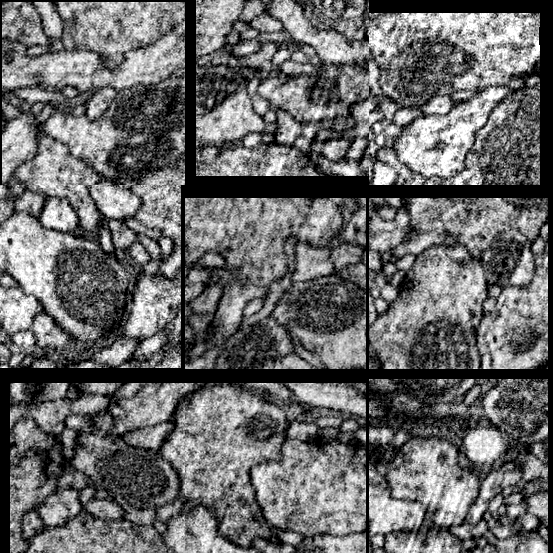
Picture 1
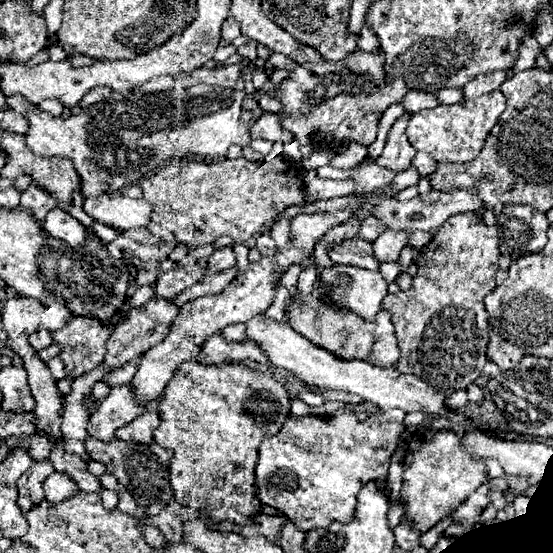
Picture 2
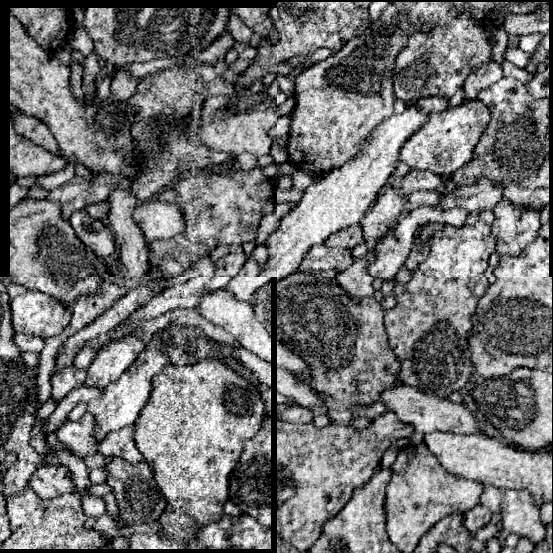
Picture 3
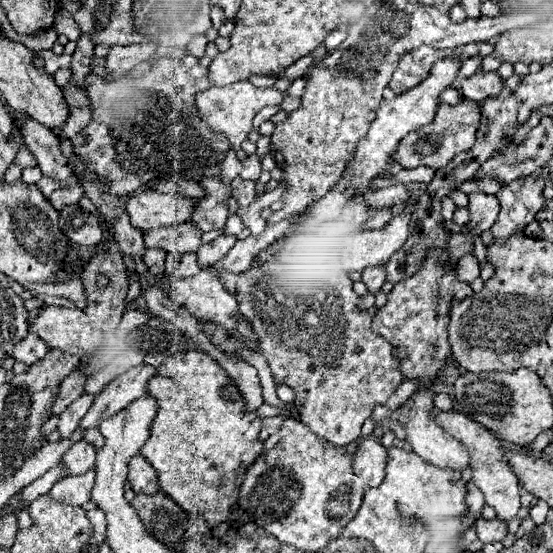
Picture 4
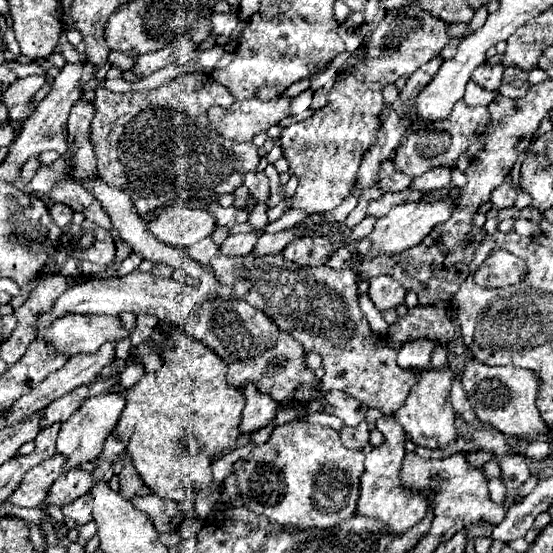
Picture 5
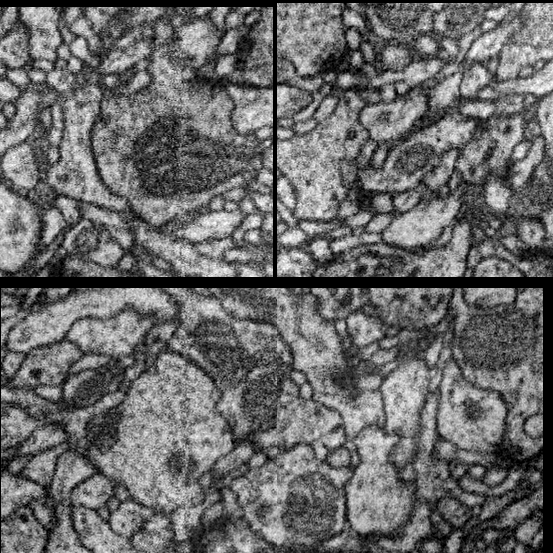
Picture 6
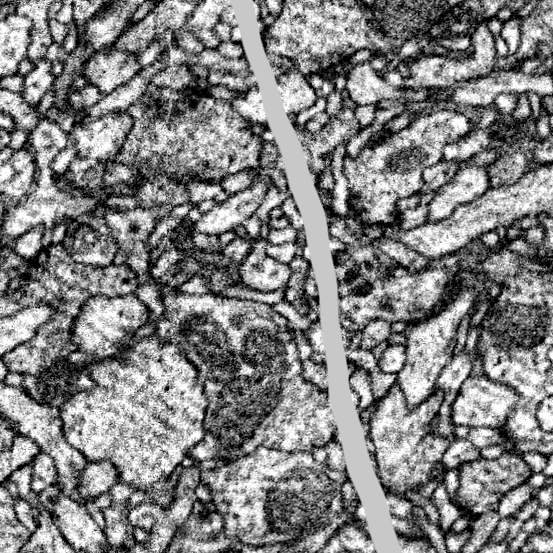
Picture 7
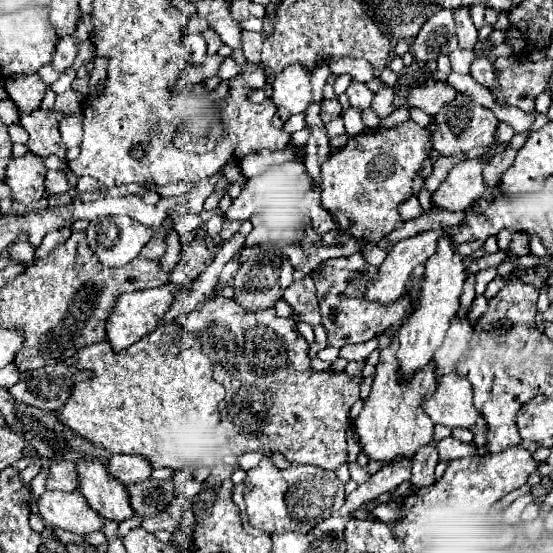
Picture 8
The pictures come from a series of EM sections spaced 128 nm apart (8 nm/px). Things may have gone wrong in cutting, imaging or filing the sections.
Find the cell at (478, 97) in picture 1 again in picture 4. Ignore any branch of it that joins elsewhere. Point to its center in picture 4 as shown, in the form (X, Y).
(453, 131)

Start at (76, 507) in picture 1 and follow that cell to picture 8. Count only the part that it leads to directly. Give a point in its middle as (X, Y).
(130, 470)

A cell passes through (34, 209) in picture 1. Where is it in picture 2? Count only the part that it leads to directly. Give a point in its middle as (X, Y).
(34, 199)

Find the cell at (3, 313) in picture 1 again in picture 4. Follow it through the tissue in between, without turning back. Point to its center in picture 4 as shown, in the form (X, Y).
(75, 330)

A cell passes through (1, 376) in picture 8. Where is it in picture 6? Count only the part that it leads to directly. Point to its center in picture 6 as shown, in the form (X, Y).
(12, 360)

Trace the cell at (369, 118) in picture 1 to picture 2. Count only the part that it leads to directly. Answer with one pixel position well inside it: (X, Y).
(413, 102)

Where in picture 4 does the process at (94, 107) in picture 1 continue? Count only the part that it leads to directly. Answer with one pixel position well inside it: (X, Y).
(120, 61)

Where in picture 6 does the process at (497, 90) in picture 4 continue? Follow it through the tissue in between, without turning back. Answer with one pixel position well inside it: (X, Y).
(478, 77)

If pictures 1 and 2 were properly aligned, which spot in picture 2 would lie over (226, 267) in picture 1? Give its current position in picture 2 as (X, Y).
(236, 249)

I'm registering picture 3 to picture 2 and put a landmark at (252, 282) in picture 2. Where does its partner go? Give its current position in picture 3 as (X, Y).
(239, 283)

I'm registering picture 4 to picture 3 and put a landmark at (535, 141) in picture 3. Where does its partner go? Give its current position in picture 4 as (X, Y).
(529, 134)

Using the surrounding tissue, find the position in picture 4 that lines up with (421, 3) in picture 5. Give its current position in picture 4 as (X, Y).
(406, 6)

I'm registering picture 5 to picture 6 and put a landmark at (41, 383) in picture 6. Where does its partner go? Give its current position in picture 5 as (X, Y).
(36, 380)

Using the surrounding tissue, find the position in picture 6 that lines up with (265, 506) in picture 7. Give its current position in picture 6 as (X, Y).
(278, 510)

